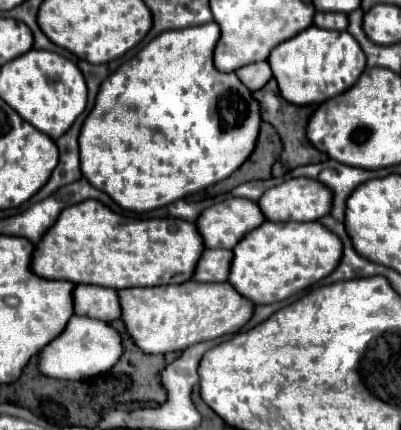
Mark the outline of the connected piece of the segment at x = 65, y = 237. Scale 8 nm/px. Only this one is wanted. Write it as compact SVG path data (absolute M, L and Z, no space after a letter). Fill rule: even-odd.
M81 201L61 211L55 225L41 237L35 245L31 271L45 279L63 279L75 285L89 283L111 289L127 289L127 287L155 287L169 283L189 281L197 259L203 251L203 243L199 233L195 233L195 223L175 218L127 219L105 207L101 201Z

